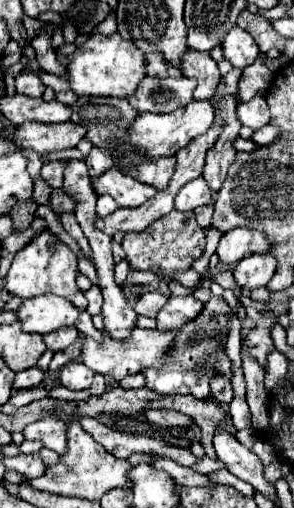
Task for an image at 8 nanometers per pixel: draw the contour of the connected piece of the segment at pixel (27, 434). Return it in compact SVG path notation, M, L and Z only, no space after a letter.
M46 417L42 421L30 423L28 427L24 427L22 435L24 439L40 441L42 447L52 449L60 455L66 451L66 423L56 417Z

